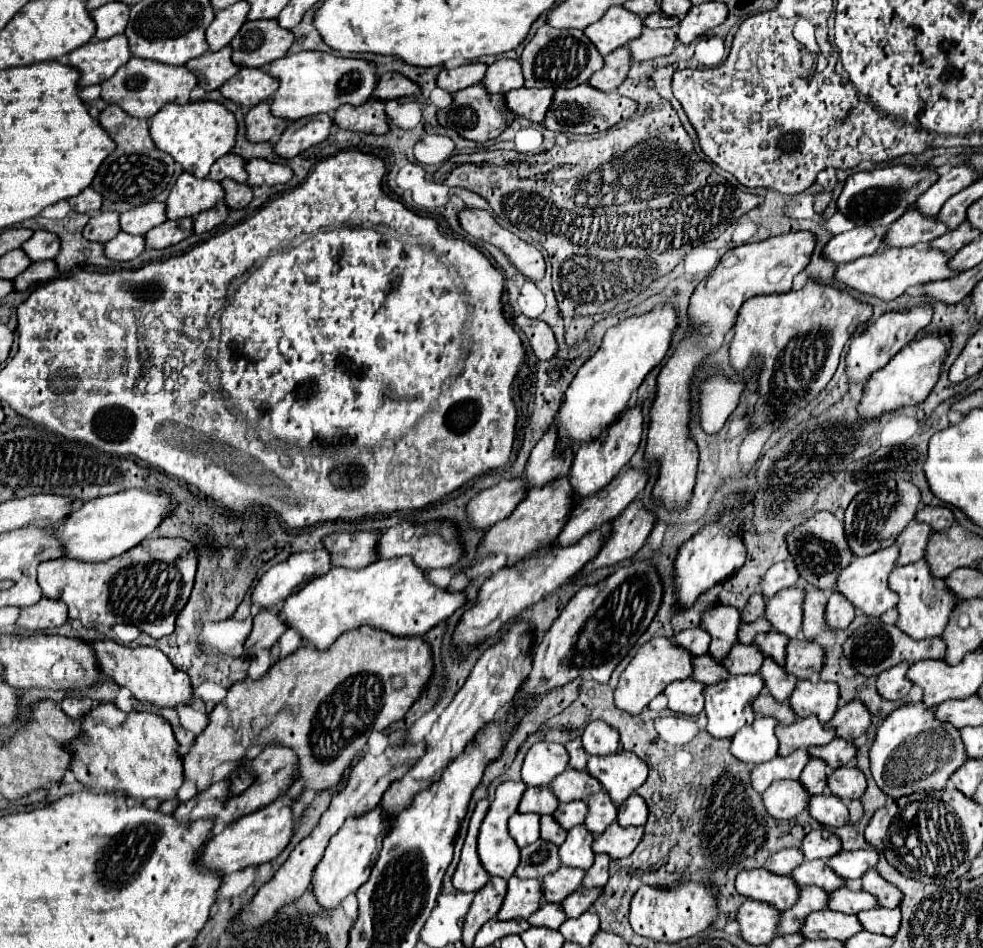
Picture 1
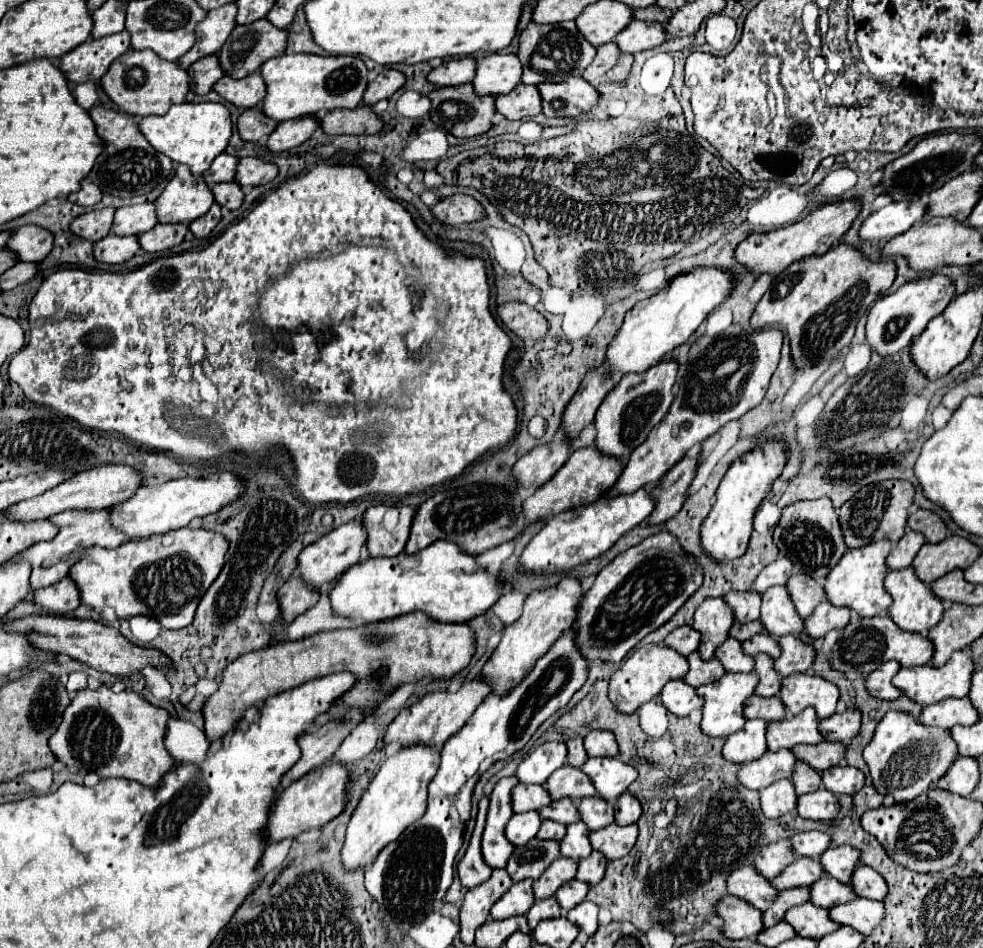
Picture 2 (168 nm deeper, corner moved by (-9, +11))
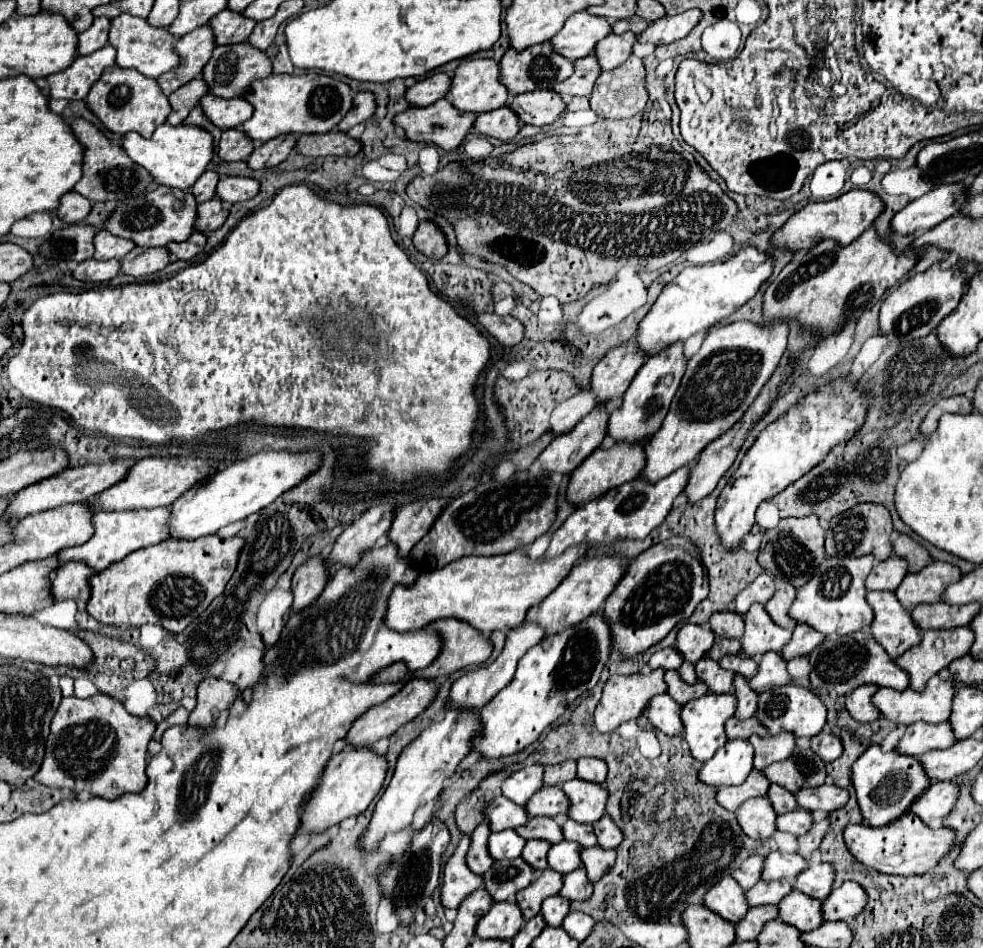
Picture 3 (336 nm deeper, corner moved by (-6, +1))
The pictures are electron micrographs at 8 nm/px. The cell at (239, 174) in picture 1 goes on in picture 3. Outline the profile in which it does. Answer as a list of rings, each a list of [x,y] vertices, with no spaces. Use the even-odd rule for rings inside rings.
[[[214,171],[202,173],[202,177],[192,185],[192,195],[196,197],[196,203],[204,203],[214,197],[218,185],[218,175]]]

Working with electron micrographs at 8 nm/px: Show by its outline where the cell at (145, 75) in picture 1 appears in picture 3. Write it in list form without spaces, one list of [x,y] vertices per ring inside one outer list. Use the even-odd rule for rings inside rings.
[[[118,65],[108,67],[96,85],[92,85],[86,97],[86,107],[102,121],[108,131],[118,135],[136,131],[142,137],[150,137],[152,131],[162,125],[170,113],[168,97],[160,91],[154,79],[144,77],[136,69],[120,69]]]

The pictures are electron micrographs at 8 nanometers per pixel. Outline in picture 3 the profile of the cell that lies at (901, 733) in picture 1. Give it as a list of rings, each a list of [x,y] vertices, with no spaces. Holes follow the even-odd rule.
[[[872,745],[862,753],[862,757],[858,757],[858,761],[854,761],[852,785],[856,789],[864,823],[870,827],[884,827],[908,811],[908,805],[928,789],[930,779],[914,757],[898,755],[896,751],[884,753],[878,745]]]

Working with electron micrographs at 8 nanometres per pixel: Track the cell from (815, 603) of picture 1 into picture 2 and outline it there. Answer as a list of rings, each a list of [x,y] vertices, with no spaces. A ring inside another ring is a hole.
[[[795,573],[787,581],[787,587],[789,587],[791,599],[795,603],[795,609],[803,619],[807,619],[807,615],[811,615],[811,611],[825,599],[823,585],[803,573]]]

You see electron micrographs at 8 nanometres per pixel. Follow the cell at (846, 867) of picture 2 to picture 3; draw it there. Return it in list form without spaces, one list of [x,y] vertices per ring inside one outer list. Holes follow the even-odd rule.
[[[818,863],[818,865],[810,865],[808,869],[804,869],[796,879],[794,879],[794,889],[812,897],[812,899],[820,899],[824,901],[824,897],[828,897],[830,889],[834,883],[834,869],[830,863]]]

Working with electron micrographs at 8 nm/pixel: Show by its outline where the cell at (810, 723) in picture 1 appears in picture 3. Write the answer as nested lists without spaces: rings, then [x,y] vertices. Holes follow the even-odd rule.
[[[780,733],[774,737],[752,735],[748,741],[754,747],[754,769],[758,769],[758,771],[762,771],[764,767],[768,767],[776,761],[788,759],[796,745],[796,739],[792,733]]]

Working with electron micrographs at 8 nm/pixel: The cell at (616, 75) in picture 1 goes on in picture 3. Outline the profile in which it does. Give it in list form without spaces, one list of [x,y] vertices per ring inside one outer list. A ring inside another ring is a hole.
[[[594,55],[582,57],[580,61],[574,61],[574,73],[568,77],[568,81],[562,81],[560,85],[554,85],[554,91],[562,97],[574,97],[574,95],[590,95],[596,77],[600,75],[600,65]]]

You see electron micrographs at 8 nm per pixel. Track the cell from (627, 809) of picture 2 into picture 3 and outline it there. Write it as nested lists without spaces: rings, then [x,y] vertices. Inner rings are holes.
[[[604,815],[596,825],[594,825],[594,833],[598,839],[598,845],[602,849],[616,849],[622,841],[622,831],[616,827],[616,823]]]

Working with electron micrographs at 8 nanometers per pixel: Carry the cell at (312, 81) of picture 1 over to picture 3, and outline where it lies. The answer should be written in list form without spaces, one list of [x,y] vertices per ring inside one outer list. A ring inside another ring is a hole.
[[[306,73],[306,75],[270,75],[266,79],[252,81],[252,85],[242,97],[254,107],[254,115],[242,123],[242,131],[254,143],[266,143],[284,133],[310,135],[334,131],[340,119],[352,107],[354,93],[346,83],[338,79],[318,73]]]

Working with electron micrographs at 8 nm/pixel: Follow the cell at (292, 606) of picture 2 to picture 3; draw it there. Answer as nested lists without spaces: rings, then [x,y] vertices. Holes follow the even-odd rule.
[[[322,555],[310,557],[304,565],[300,565],[300,569],[296,569],[292,579],[294,589],[292,611],[302,611],[306,605],[312,605],[322,593],[326,581],[328,581],[328,569],[324,569]]]

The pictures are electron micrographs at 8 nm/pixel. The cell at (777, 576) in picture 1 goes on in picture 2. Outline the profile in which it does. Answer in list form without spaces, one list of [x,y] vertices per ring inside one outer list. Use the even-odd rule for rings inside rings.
[[[783,555],[783,557],[775,559],[773,563],[769,563],[759,573],[759,577],[755,579],[755,591],[763,593],[773,585],[785,585],[787,579],[791,577],[791,573],[793,573],[793,563],[791,563],[791,559],[787,559],[787,555]]]

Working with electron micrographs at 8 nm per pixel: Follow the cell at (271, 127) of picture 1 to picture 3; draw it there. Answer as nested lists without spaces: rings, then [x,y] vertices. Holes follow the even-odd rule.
[[[240,129],[222,131],[218,143],[218,157],[222,161],[246,161],[252,151],[254,151],[254,143]]]

